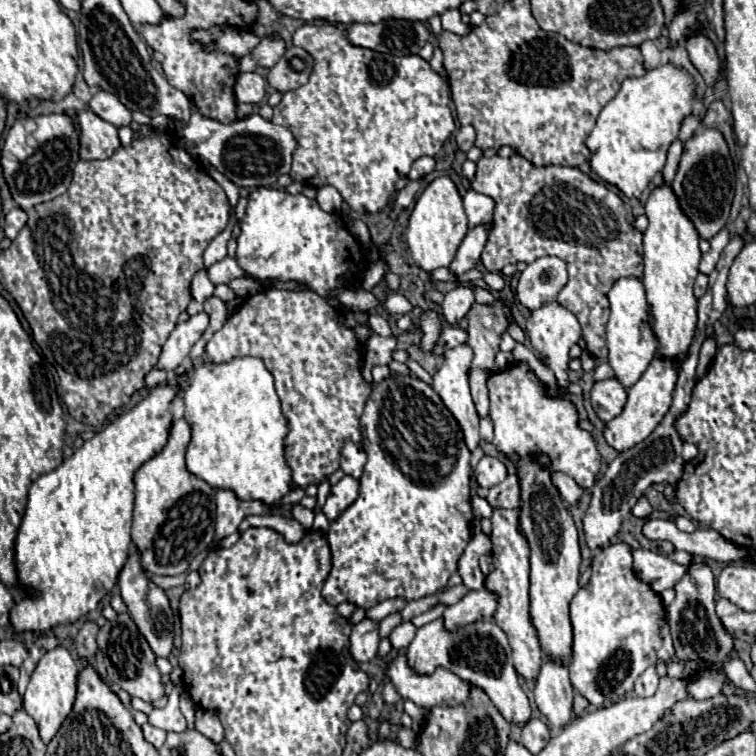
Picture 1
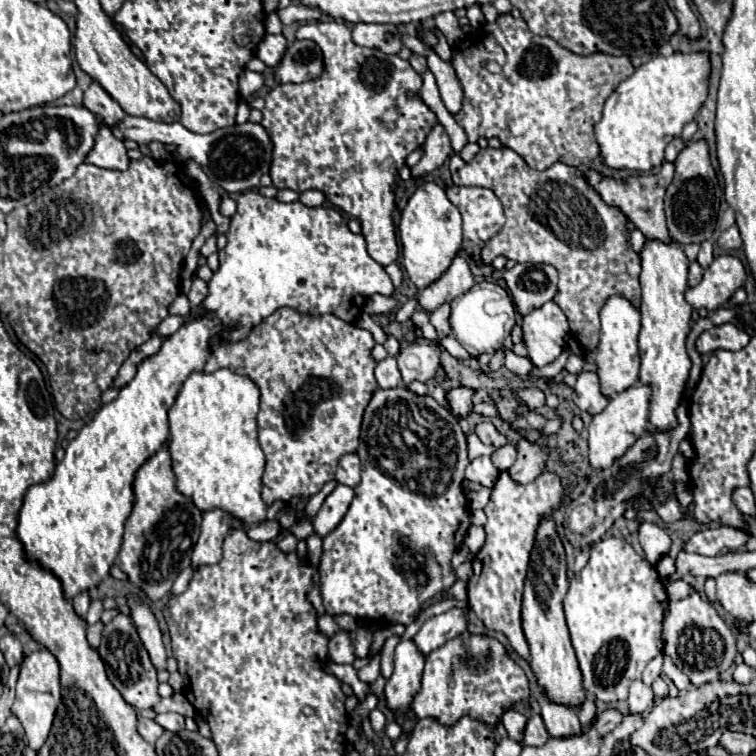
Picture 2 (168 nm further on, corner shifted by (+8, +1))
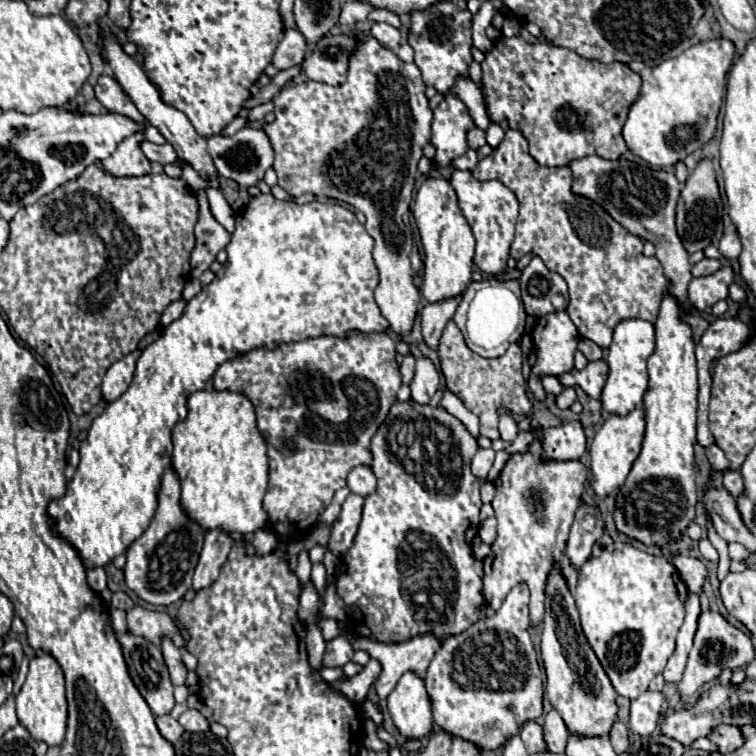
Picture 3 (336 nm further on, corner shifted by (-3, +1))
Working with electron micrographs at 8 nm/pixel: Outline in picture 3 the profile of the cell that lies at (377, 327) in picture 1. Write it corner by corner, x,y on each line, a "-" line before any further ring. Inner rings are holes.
407,353
403,357
403,363
401,363
401,379
403,379
403,383
407,383
407,385
411,383
413,369
415,369
415,357
411,353

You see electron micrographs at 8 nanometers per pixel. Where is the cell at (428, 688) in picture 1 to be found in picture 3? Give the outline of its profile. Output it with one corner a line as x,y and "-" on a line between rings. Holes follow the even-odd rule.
524,583
513,588
507,595
505,605
491,617
491,627
487,619
477,621
467,631
443,641
441,649
433,657
427,670
427,693
431,699
433,721
447,733
473,741
475,745
487,749
501,747
513,733
519,733
521,725
529,719
537,719
543,711
543,681
541,669
533,643
529,639
530,592

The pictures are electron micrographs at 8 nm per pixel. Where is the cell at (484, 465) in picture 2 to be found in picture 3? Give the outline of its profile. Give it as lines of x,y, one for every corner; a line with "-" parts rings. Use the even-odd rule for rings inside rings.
479,449
477,455
473,457
471,463
471,471
477,479
487,479
489,469
493,467
493,459
495,459
495,451
493,449

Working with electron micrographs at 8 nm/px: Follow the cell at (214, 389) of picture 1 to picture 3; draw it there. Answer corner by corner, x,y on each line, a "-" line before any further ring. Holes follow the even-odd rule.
203,389
187,399
187,417
173,429
173,469
181,479
181,505
185,513
203,529
221,527
227,533
253,533
269,525
263,509
263,495
267,491
269,461
267,445
257,429
257,415
253,403
235,391

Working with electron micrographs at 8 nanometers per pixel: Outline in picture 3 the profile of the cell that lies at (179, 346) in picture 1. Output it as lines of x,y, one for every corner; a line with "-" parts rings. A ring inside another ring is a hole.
135,349
133,353
129,353
127,357
123,357
121,361
117,361
115,365
111,365
107,369
107,373
103,377
103,387
101,387
105,401
115,401
119,395
123,395
127,391
139,357
141,357
141,349

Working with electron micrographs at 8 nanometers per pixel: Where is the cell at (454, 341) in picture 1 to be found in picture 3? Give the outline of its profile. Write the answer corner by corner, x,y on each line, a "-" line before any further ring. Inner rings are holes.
419,357
415,365
415,377
411,381
411,399
415,403
429,403
439,389
439,371
429,357

